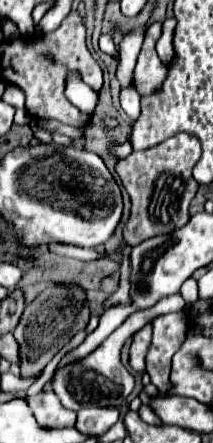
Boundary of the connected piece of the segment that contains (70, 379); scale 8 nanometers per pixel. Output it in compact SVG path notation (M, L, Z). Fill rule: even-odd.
M176 293L176 295L170 295L170 297L164 297L160 299L152 309L144 309L144 311L138 311L134 313L132 317L128 317L108 339L102 341L100 347L96 347L92 353L88 353L86 357L70 363L70 365L64 365L64 367L58 367L52 375L52 389L54 393L58 395L60 403L66 407L66 409L72 409L72 411L78 411L82 407L88 407L88 405L100 405L100 407L106 407L106 405L112 405L112 407L118 407L132 391L134 387L134 379L128 375L128 371L122 367L120 363L120 349L124 345L124 341L128 337L132 337L138 329L142 329L144 325L152 323L156 317L160 315L166 315L166 313L172 313L172 311L182 311L186 307L184 299Z

